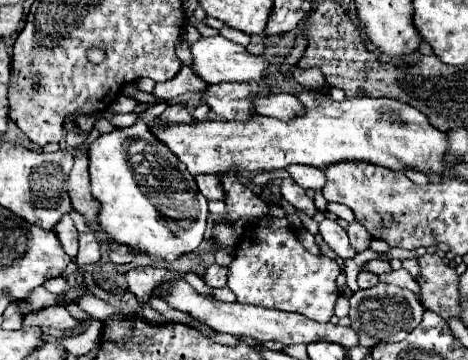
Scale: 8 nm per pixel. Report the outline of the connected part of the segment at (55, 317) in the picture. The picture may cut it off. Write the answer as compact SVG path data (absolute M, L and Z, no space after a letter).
M52 306L52 308L40 310L36 314L24 316L24 326L40 326L40 328L52 326L52 328L58 328L64 332L76 332L82 326L82 322L72 318L64 306Z

